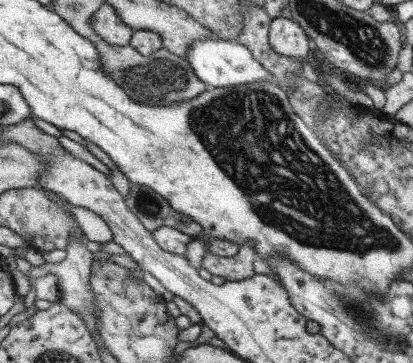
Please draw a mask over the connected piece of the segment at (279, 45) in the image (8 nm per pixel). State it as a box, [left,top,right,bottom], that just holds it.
[268,17,312,58]

